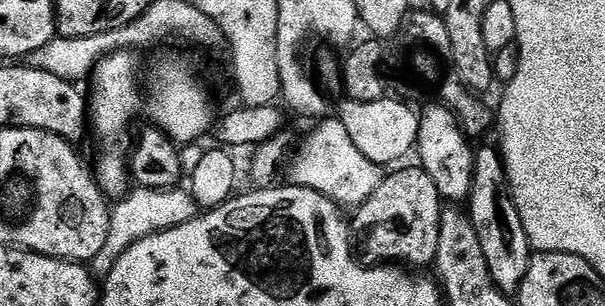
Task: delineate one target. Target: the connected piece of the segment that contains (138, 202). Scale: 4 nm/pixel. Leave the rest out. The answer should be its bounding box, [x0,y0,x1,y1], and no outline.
[89,187,197,279]

